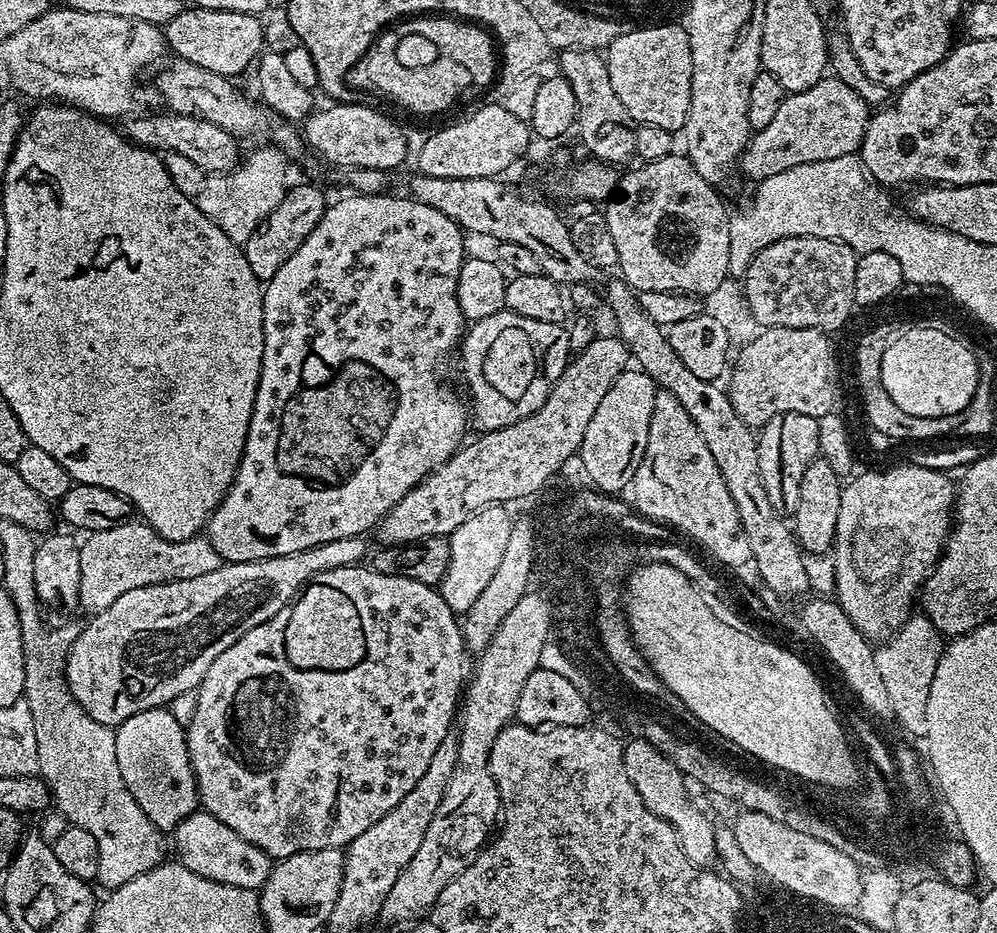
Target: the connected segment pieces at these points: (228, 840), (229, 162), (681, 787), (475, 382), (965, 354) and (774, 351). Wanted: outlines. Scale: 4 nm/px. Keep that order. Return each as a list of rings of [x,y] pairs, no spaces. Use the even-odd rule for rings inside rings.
[[[206,811],[192,812],[173,829],[172,836],[179,863],[186,866],[191,873],[199,874],[211,881],[257,891],[263,887],[272,870],[273,861],[270,856],[253,843],[246,842],[240,834],[235,834],[230,826],[223,825],[218,818],[214,818]]]
[[[136,116],[126,127],[126,134],[133,143],[141,147],[159,150],[161,153],[177,152],[182,158],[190,158],[198,162],[206,174],[227,174],[236,169],[242,159],[241,141],[222,130],[222,126],[214,126],[214,122],[206,122],[199,116]]]
[[[641,738],[633,739],[624,744],[624,765],[626,774],[630,774],[630,782],[634,782],[644,805],[654,814],[658,814],[658,818],[662,818],[676,831],[684,859],[688,861],[689,865],[693,868],[708,868],[711,860],[716,856],[715,826],[708,821],[706,813],[699,812],[692,805],[692,800],[688,797],[689,785],[674,762],[664,756],[650,742]]]
[[[507,310],[490,314],[490,318],[471,321],[467,325],[458,345],[458,357],[460,356],[460,364],[464,367],[464,380],[468,383],[468,392],[472,395],[470,420],[475,427],[476,424],[480,427],[481,433],[510,426],[534,414],[544,405],[554,382],[570,359],[568,331],[564,324],[538,322],[534,318],[526,318],[522,314]]]
[[[911,326],[905,327],[901,336],[895,339],[890,346],[886,346],[886,354],[882,354],[882,384],[886,386],[886,391],[890,394],[890,398],[894,400],[894,406],[898,406],[899,409],[906,411],[912,416],[918,418],[938,418],[939,416],[960,416],[961,413],[968,407],[968,404],[974,398],[975,388],[978,386],[979,380],[979,368],[976,365],[976,353],[970,347],[967,348],[962,341],[956,336],[951,336],[951,331],[945,330],[944,332],[934,332],[929,326],[914,326],[918,328],[911,328]]]
[[[766,328],[757,333],[737,356],[735,353],[727,377],[726,391],[734,410],[738,410],[738,418],[759,430],[778,414],[810,414],[817,418],[830,414],[840,396],[833,337],[813,328]]]

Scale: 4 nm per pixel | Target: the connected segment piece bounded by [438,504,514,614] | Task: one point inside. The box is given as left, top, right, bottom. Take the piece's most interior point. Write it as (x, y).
(475, 549)

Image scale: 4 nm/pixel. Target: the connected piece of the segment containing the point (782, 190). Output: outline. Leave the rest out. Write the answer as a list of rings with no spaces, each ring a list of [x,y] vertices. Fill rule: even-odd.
[[[859,155],[843,156],[842,158],[826,158],[826,162],[806,162],[806,166],[794,166],[790,170],[782,170],[782,174],[774,174],[774,178],[766,178],[755,185],[756,193],[752,196],[752,205],[744,208],[740,213],[733,215],[728,221],[730,226],[730,272],[733,277],[743,277],[745,270],[750,266],[750,262],[758,252],[761,252],[766,246],[770,246],[775,240],[781,240],[787,236],[813,236],[814,238],[834,238],[841,240],[856,251],[857,257],[875,252],[885,252],[893,258],[898,258],[904,254],[904,232],[910,232],[910,222],[916,221],[916,217],[911,214],[892,212],[892,204],[888,201],[889,193],[881,185],[877,184],[871,176],[868,175],[864,165],[860,163]]]

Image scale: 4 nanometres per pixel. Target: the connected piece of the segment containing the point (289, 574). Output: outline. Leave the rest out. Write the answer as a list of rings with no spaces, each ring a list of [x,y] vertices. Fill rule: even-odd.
[[[351,536],[338,542],[319,544],[298,554],[237,564],[224,562],[220,568],[198,578],[166,581],[127,591],[106,610],[93,615],[84,629],[76,632],[76,641],[68,649],[68,661],[64,663],[64,680],[68,683],[70,694],[78,706],[94,718],[94,722],[102,722],[107,728],[115,729],[126,722],[126,718],[142,714],[142,710],[165,707],[178,698],[178,694],[195,692],[202,678],[206,678],[206,670],[210,670],[214,658],[218,658],[222,650],[230,650],[242,634],[274,618],[274,614],[291,604],[304,585],[318,573],[359,563],[366,552],[365,542],[363,537]]]

